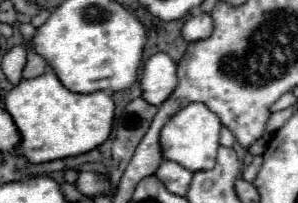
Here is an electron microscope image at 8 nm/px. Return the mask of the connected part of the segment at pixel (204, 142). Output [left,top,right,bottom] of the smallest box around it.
[161,103,221,173]

